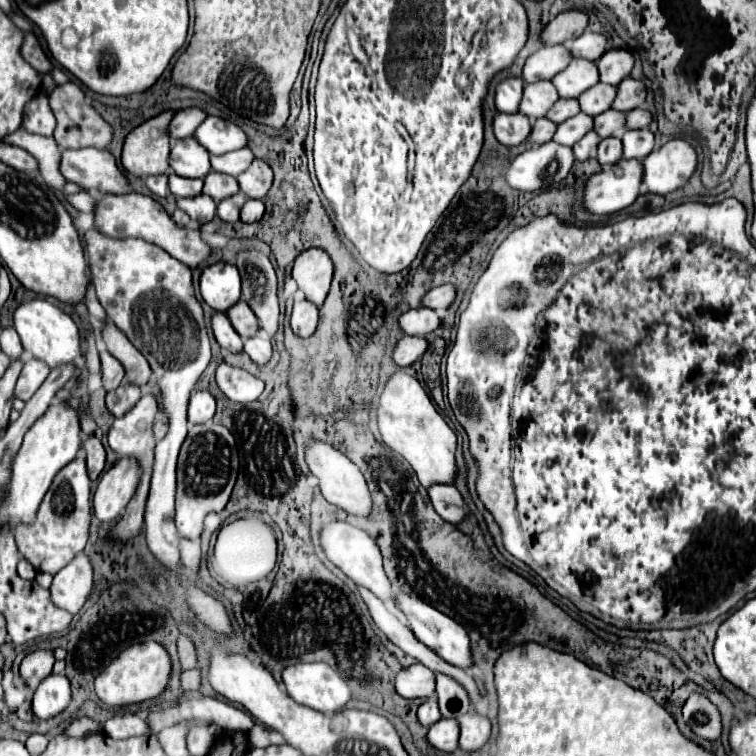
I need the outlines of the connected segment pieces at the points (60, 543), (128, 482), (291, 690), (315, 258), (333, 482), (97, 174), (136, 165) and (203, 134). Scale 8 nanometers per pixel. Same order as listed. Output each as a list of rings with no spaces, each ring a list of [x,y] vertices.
[[[77,457],[57,477],[53,479],[53,485],[49,493],[45,495],[45,501],[41,503],[41,509],[37,511],[37,521],[33,525],[21,525],[15,535],[15,543],[23,559],[27,559],[37,571],[57,575],[57,571],[67,565],[77,553],[83,551],[87,543],[89,523],[91,523],[91,479],[85,469],[85,459]]]
[[[123,457],[101,477],[97,485],[97,491],[93,495],[95,517],[103,523],[117,521],[125,511],[129,499],[133,497],[137,481],[139,481],[137,461],[129,461],[127,457]]]
[[[327,663],[289,665],[283,671],[283,683],[293,701],[321,713],[341,711],[351,699],[349,685]]]
[[[321,249],[303,251],[295,259],[293,273],[291,273],[297,287],[303,291],[305,299],[311,301],[315,307],[323,305],[323,301],[327,297],[327,291],[329,291],[331,275],[333,275],[331,259]]]
[[[311,439],[305,447],[305,463],[307,463],[309,471],[319,479],[319,489],[329,503],[333,503],[353,515],[363,515],[363,517],[369,515],[371,497],[369,497],[367,483],[363,479],[363,473],[357,469],[355,463],[349,461],[349,457],[345,453],[341,453],[339,449],[333,449],[333,445],[327,441]]]
[[[63,149],[61,175],[77,183],[85,191],[99,193],[129,193],[127,179],[117,169],[115,157],[107,149]]]
[[[165,111],[145,121],[127,135],[121,157],[121,163],[127,173],[135,177],[169,173],[171,139],[167,133],[167,125],[171,117],[173,111]]]
[[[207,117],[197,127],[193,137],[197,139],[199,145],[203,145],[213,155],[223,155],[247,145],[245,133],[237,125],[223,121],[219,117]]]

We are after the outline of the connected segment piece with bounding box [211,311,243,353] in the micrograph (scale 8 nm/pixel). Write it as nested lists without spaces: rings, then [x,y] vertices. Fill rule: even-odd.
[[[221,311],[213,313],[211,327],[213,327],[213,335],[221,347],[225,347],[233,353],[239,353],[243,349],[243,341],[239,337],[239,333],[233,329],[233,325],[225,313],[221,313]]]

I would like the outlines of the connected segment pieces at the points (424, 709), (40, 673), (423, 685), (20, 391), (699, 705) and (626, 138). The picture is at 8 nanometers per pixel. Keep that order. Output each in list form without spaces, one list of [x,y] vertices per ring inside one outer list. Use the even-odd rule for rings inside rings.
[[[427,699],[427,701],[419,707],[417,717],[419,717],[419,723],[421,723],[421,725],[425,725],[425,727],[433,725],[435,721],[439,721],[439,719],[441,719],[441,713],[439,713],[437,701],[435,701],[435,699]]]
[[[33,651],[29,653],[23,661],[21,661],[21,667],[19,667],[19,673],[23,677],[23,681],[29,681],[29,679],[39,679],[43,681],[45,677],[51,675],[51,669],[53,669],[53,653],[51,651]]]
[[[415,663],[407,669],[401,669],[395,679],[395,689],[405,699],[429,697],[435,691],[433,671],[421,663]]]
[[[27,359],[23,365],[23,371],[17,379],[17,385],[15,385],[15,397],[19,397],[21,401],[29,401],[33,397],[33,393],[43,385],[49,371],[51,369],[43,361]]]
[[[693,693],[683,705],[683,719],[695,735],[715,741],[721,735],[721,717],[717,707],[703,695]]]
[[[649,129],[625,131],[623,135],[623,157],[625,159],[645,159],[653,151],[653,133]]]

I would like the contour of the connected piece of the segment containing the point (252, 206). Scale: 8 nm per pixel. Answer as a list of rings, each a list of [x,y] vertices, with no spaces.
[[[247,199],[243,209],[241,209],[241,221],[243,223],[255,223],[263,217],[263,211],[265,211],[265,205],[261,199]]]

